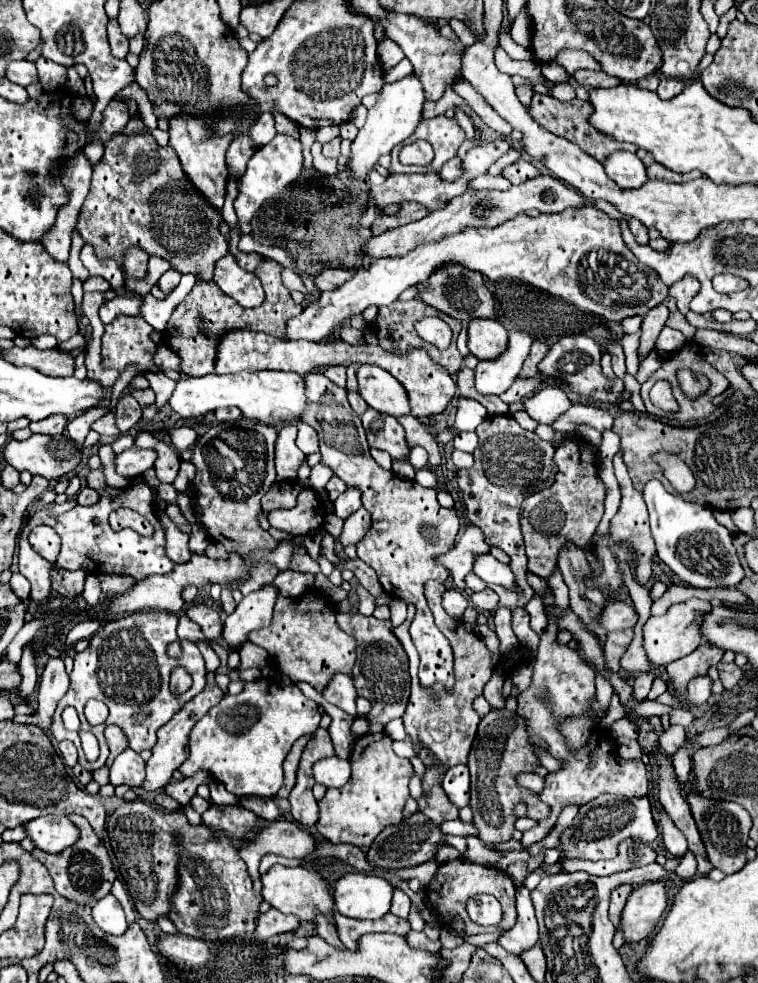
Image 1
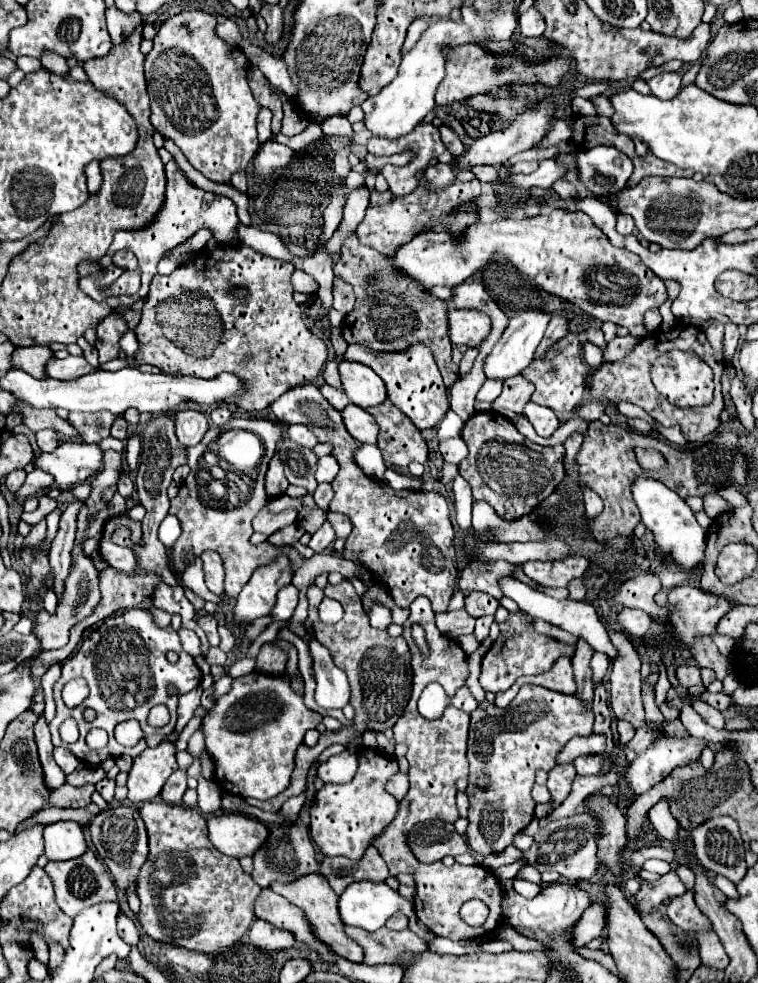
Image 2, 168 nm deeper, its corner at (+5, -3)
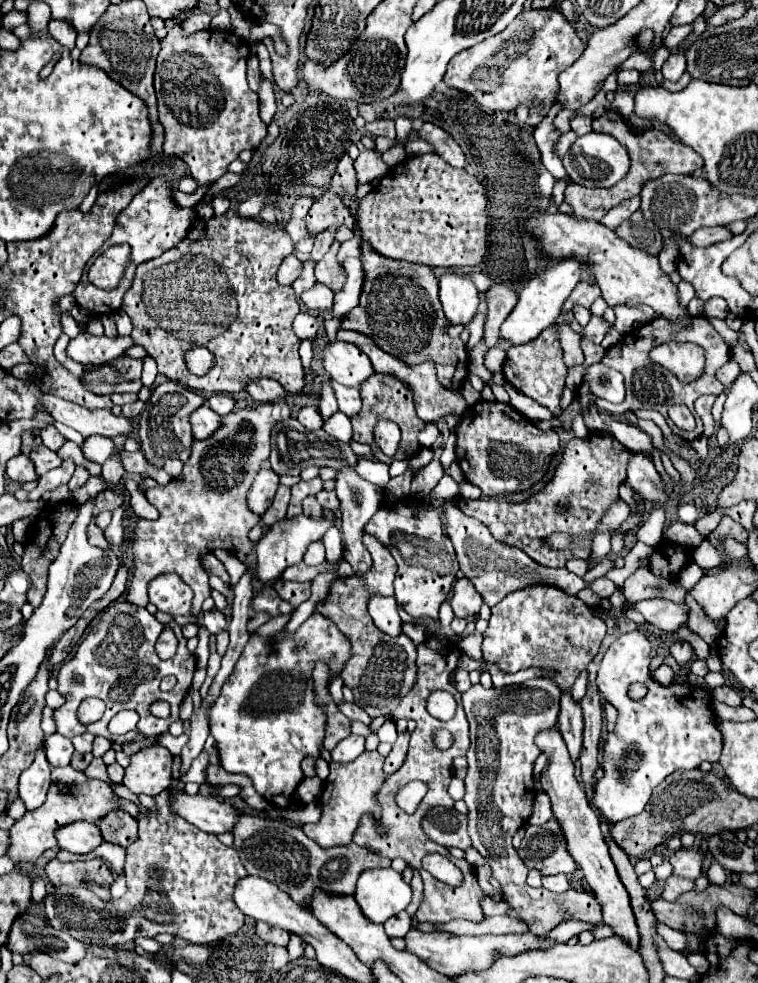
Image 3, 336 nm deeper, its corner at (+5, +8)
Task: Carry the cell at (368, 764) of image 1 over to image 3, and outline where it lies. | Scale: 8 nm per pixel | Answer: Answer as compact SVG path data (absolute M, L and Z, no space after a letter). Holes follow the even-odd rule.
M363 751L351 763L329 763L329 777L325 781L325 789L321 795L323 813L315 825L303 825L307 837L317 841L321 847L337 847L351 843L353 833L363 817L363 813L371 813L375 819L381 817L381 803L377 803L377 793L385 783L383 775L383 761L385 757L377 751Z

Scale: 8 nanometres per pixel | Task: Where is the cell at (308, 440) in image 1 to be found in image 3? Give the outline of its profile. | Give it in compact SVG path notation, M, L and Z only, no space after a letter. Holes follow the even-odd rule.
M305 407L305 409L301 409L299 415L297 415L297 421L299 421L305 429L309 429L309 431L317 431L317 429L321 429L321 425L323 425L323 419L321 419L321 415L319 415L319 411L317 411L315 407Z

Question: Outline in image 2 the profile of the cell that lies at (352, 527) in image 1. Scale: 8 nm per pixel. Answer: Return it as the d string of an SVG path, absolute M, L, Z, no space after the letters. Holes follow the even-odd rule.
M327 512L327 522L335 528L335 534L337 536L349 536L351 532L351 520L345 516L345 514L337 514L337 512Z

